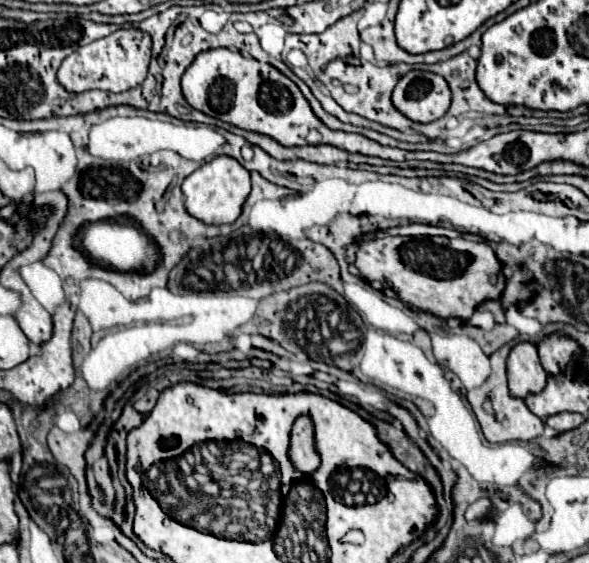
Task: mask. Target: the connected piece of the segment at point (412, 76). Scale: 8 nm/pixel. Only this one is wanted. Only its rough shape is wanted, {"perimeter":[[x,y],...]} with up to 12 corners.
{"perimeter":[[409,71],[393,105],[415,123],[445,115],[451,91],[441,75]]}

